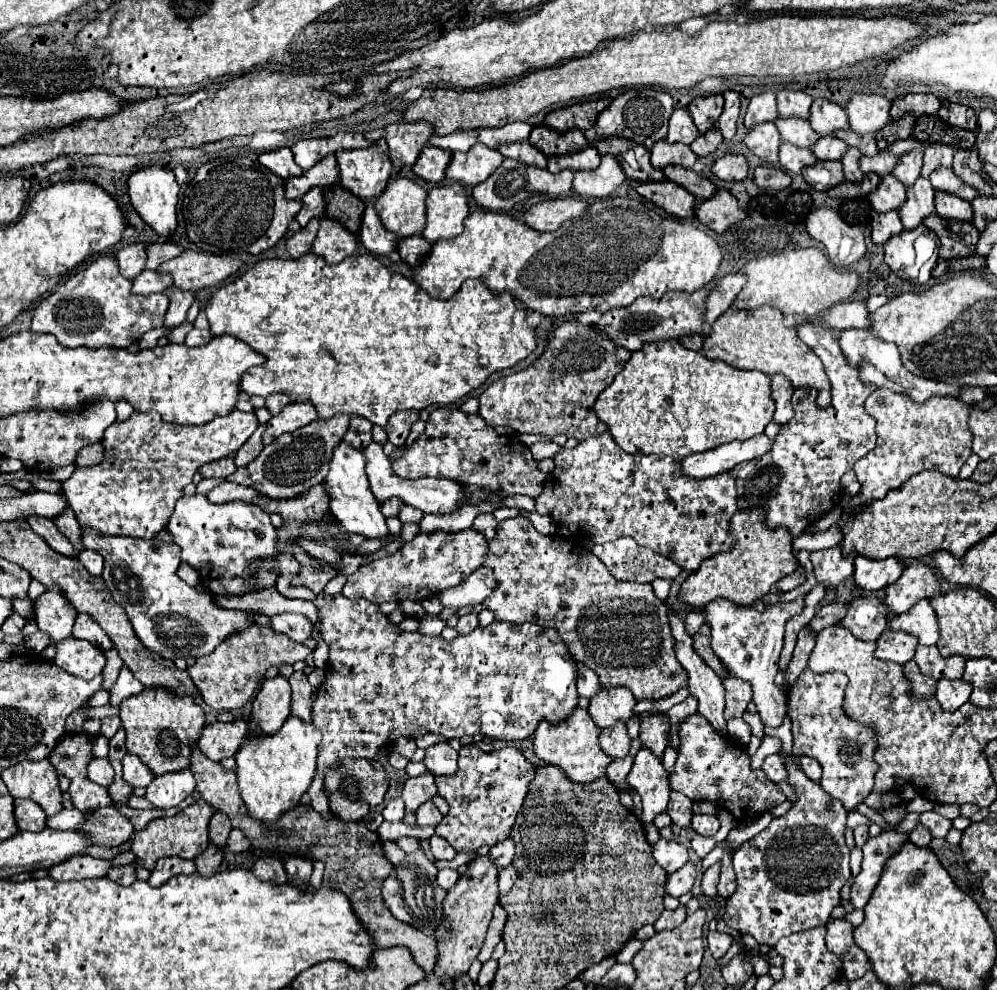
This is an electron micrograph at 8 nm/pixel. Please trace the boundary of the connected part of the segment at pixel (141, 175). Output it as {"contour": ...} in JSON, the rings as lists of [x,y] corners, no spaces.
{"contour":[[[145,167],[135,171],[127,179],[127,193],[131,197],[133,209],[141,215],[141,219],[155,229],[159,235],[169,235],[177,227],[177,201],[179,201],[179,185],[171,169],[163,167]]]}

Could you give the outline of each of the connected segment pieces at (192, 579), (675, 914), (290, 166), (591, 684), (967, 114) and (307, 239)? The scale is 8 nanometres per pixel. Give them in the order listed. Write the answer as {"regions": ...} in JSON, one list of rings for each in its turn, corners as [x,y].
{"regions":[[[[181,563],[181,565],[179,565],[177,575],[179,575],[187,585],[191,585],[191,587],[195,587],[195,585],[199,583],[199,575],[197,575],[197,571],[195,571],[193,567],[189,567],[187,563]]],[[[679,905],[675,911],[665,909],[661,913],[661,917],[655,921],[655,931],[665,931],[665,929],[675,929],[677,925],[681,925],[687,917],[687,909],[685,905]]],[[[281,147],[281,149],[259,155],[259,163],[283,179],[297,177],[303,173],[303,169],[293,161],[293,153],[289,147]]],[[[577,663],[577,691],[579,691],[579,695],[591,699],[599,691],[599,687],[601,687],[601,683],[599,683],[597,675],[583,663]]],[[[951,103],[945,107],[939,109],[939,113],[937,113],[945,123],[949,123],[953,127],[969,129],[969,131],[977,129],[977,115],[971,107],[961,107],[961,105],[951,105]]],[[[311,219],[305,229],[297,231],[293,237],[287,239],[287,251],[289,251],[291,259],[299,259],[311,251],[311,243],[313,243],[317,231],[319,231],[319,219]]]]}

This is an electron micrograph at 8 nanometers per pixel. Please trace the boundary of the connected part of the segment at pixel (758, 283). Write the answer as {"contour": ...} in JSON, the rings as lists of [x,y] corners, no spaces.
{"contour":[[[817,247],[795,249],[789,253],[753,259],[743,267],[743,273],[747,275],[747,285],[737,295],[733,305],[737,309],[753,309],[753,307],[761,307],[761,305],[773,305],[783,315],[791,313],[791,315],[817,317],[817,315],[825,313],[829,307],[849,299],[859,285],[857,271],[835,267],[831,263],[831,259]]]}

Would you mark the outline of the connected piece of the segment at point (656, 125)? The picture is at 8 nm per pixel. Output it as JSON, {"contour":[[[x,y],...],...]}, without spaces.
{"contour":[[[633,87],[613,99],[613,103],[601,111],[595,133],[597,137],[623,137],[635,141],[647,149],[653,147],[655,141],[667,137],[667,123],[673,113],[673,99],[669,93],[659,91],[655,87]]]}

